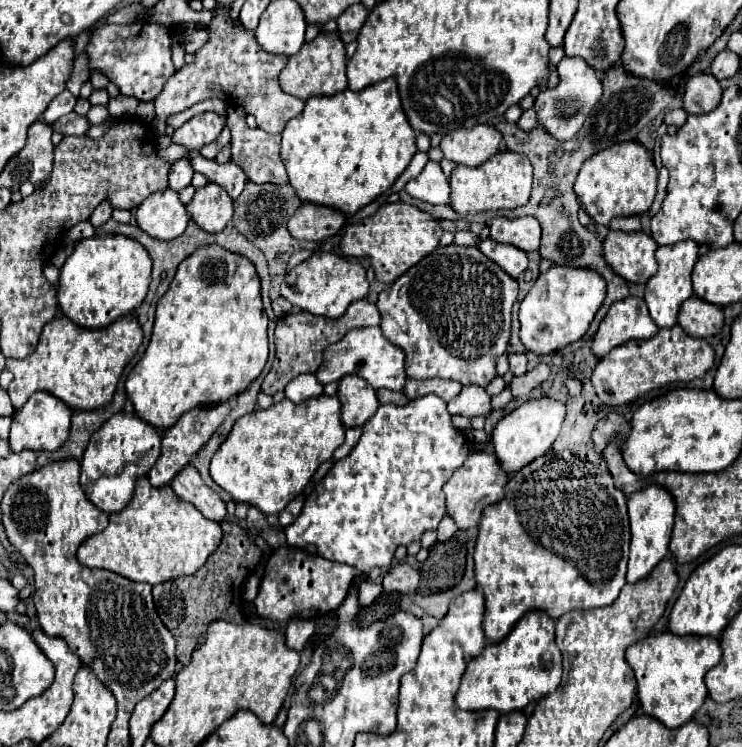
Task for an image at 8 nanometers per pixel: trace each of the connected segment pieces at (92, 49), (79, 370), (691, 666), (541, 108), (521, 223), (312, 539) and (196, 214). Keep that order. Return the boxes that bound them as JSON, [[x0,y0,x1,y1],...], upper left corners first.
[[85,20,175,102],[7,316,143,410],[627,634,721,728],[535,56,603,142],[491,218,541,252],[285,394,467,574],[185,182,233,232]]

